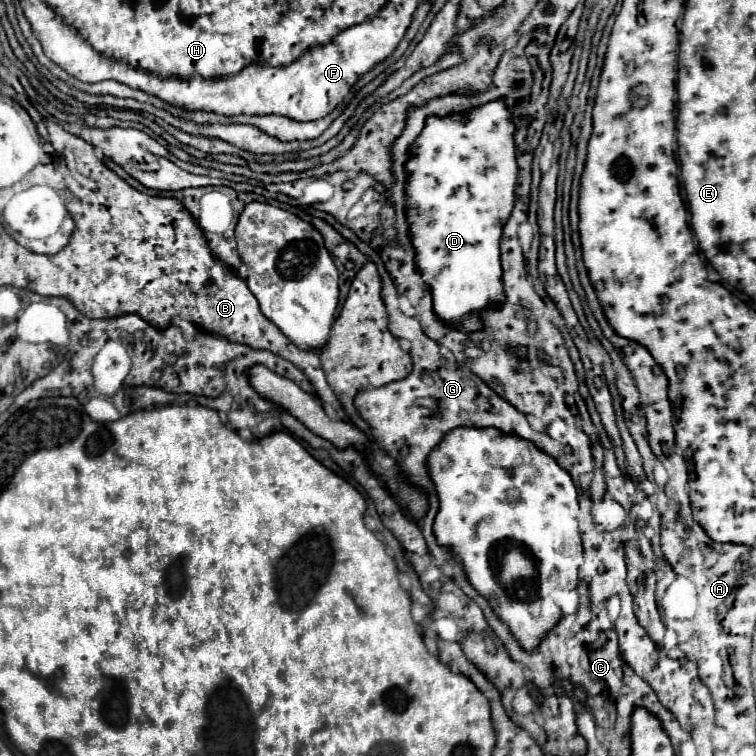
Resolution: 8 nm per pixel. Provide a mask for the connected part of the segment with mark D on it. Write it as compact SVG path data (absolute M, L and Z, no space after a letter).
M498 99L494 103L482 105L474 111L470 111L466 117L464 115L450 115L450 117L428 117L422 135L416 139L416 153L414 157L406 163L406 171L410 173L408 179L408 221L410 221L410 229L412 229L412 243L416 247L416 265L424 277L424 281L430 285L432 291L432 299L434 299L434 311L440 319L444 319L448 325L458 327L462 331L476 331L482 327L480 323L480 315L478 311L482 307L488 305L496 305L504 301L504 293L502 293L502 267L500 267L500 235L502 235L502 227L506 225L510 211L514 207L514 187L516 187L516 173L518 173L518 165L516 165L516 157L514 157L514 125L510 123L510 111L506 109L504 101Z

